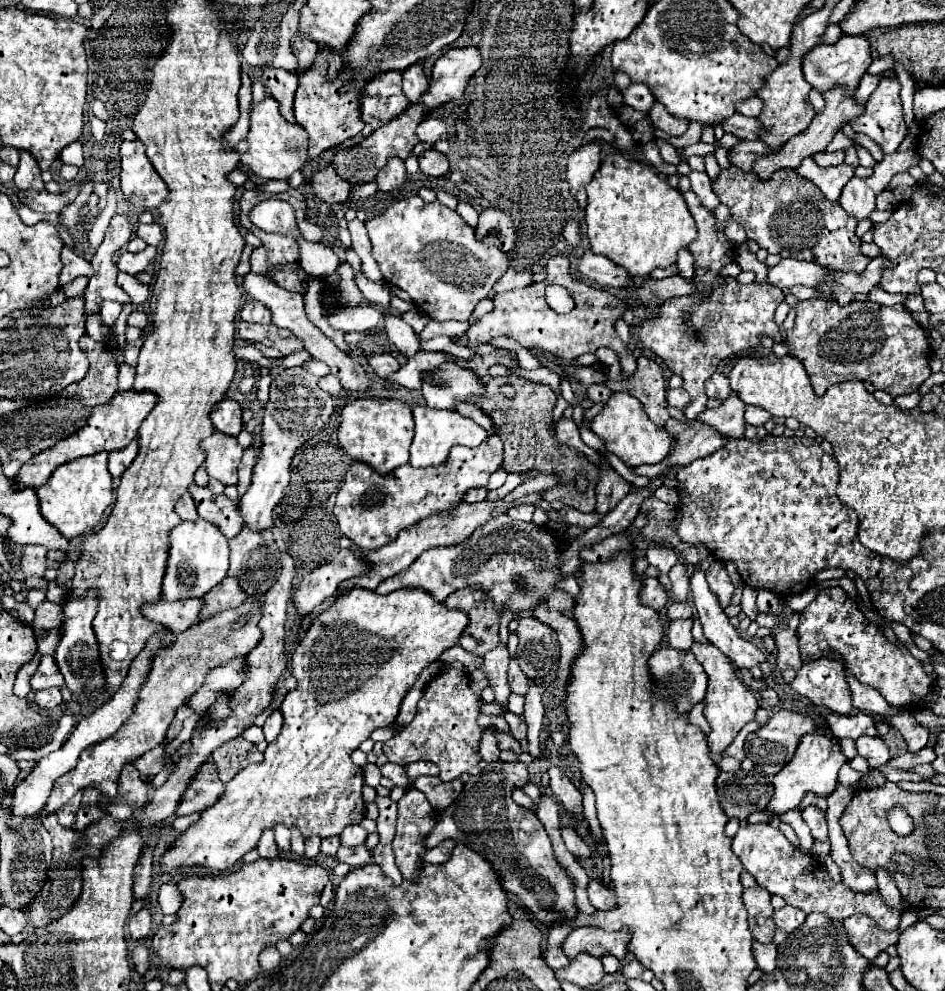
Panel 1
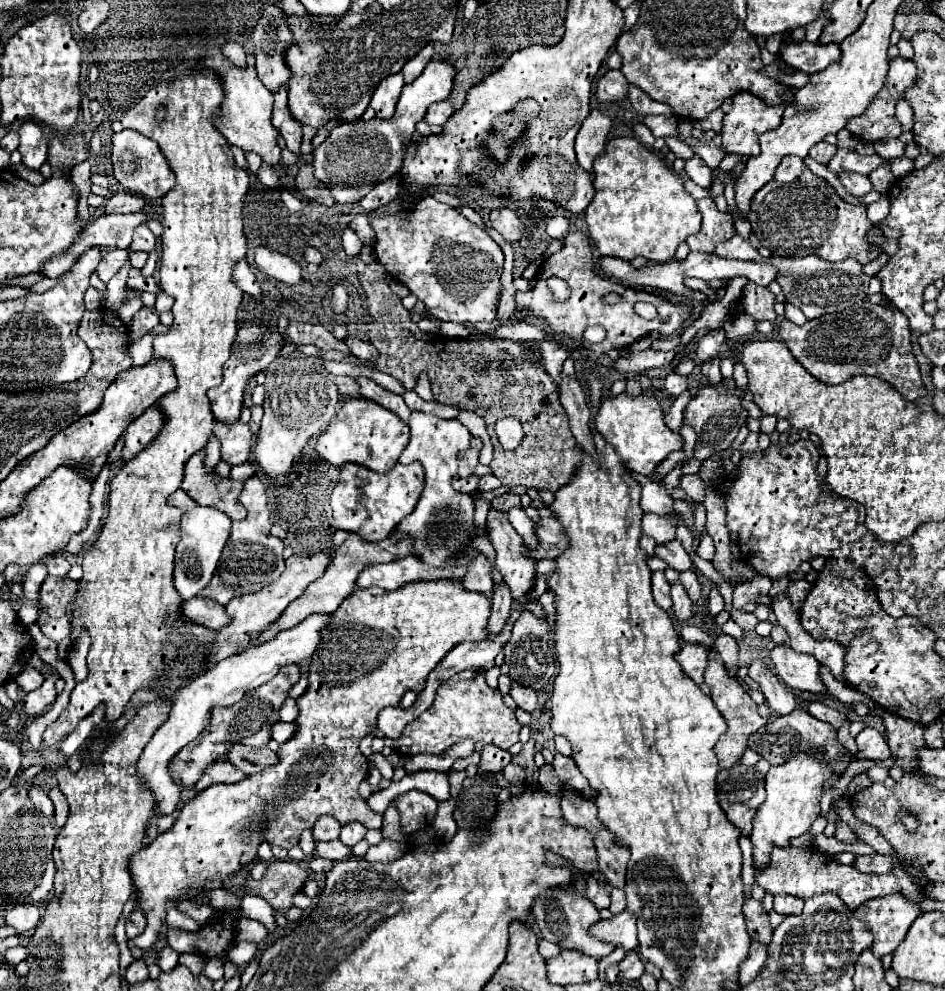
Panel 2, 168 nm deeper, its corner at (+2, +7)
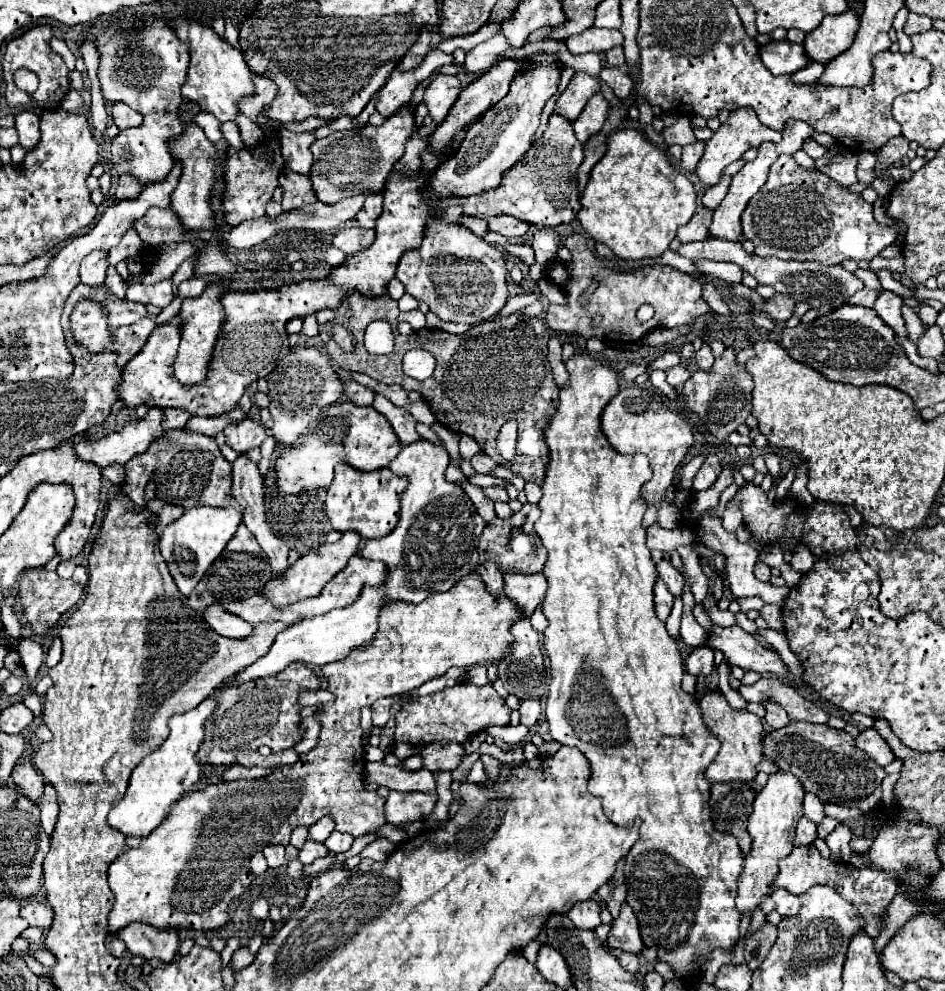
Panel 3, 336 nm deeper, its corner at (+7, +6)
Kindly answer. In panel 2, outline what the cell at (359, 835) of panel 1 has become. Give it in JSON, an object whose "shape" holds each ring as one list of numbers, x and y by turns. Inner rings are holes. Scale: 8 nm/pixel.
{"shape":[[351,822,351,824,345,824,343,828,341,828,341,832,339,832,339,840,345,844,345,846,355,846,357,842,361,842,363,838,365,838,365,832,367,832,367,828,365,826,361,826,361,824,357,824,357,822]]}

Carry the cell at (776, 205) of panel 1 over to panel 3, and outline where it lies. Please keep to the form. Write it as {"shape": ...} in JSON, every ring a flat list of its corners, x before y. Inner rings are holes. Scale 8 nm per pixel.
{"shape":[[780,155,778,161,770,167,770,177,766,185,750,199,748,207,742,213,742,231,756,247,760,257,778,257,778,259,808,259,824,265,838,265,846,259,874,259,884,247,896,241,898,233,892,227,882,227,874,221,872,205,862,199,858,193,850,193,846,187,840,187,828,175,816,169,802,169,792,155]]}

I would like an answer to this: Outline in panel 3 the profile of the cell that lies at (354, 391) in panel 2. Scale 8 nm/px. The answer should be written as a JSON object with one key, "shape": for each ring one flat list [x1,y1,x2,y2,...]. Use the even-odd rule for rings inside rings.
{"shape":[[354,381,344,383,344,395,352,403,358,403,358,405,370,405,372,399,374,399,374,391,370,391,368,387,364,387,360,383,354,383]]}

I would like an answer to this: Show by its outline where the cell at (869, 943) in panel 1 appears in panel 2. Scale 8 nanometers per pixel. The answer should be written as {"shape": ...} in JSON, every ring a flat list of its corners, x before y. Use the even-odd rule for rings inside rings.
{"shape":[[901,892,873,898,855,910,855,916,867,922,875,936,871,952,877,958,893,954,893,950,901,944,909,926,919,914,923,914,921,906,905,898]]}

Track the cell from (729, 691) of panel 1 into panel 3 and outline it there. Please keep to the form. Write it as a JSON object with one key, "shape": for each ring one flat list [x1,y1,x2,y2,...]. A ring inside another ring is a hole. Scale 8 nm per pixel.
{"shape":[[720,689,716,691,708,691,702,699,700,699,700,707,702,707,702,715,708,723,708,727,712,729,714,735,718,735,720,739,720,751,714,757,714,761,710,763,710,767,706,769,706,775,710,781,716,783,726,783,732,779,740,779,750,783,752,787,756,787,754,777,756,777,756,763,762,759,762,747,760,747,760,739,762,739,762,719,758,715,748,713,746,709,732,709,730,703,726,701,724,693]]}

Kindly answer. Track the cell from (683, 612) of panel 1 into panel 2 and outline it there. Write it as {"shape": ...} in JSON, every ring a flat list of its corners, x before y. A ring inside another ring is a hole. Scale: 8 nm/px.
{"shape":[[685,570,685,572,679,574,679,580,681,580,683,586,687,588,689,598,691,598,693,602,697,602,697,600,701,598,701,584,699,584,699,580,697,580,697,574,695,574,693,570]]}

